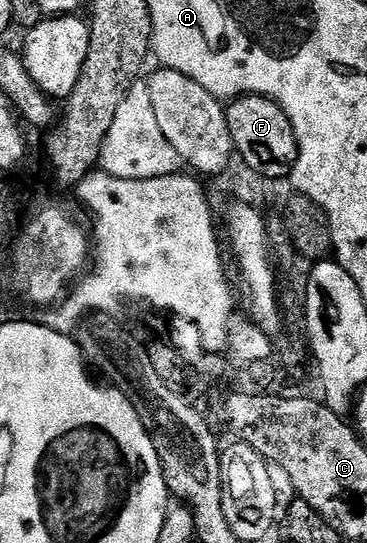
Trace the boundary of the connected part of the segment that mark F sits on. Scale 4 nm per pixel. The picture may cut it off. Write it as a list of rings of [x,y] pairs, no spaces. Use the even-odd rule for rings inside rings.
[[[246,95],[228,102],[225,119],[236,156],[262,179],[272,179],[297,162],[295,131],[283,110],[267,97]]]

